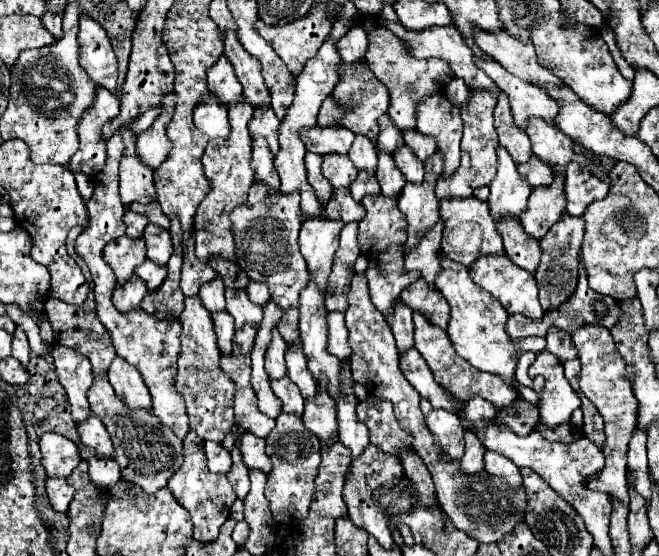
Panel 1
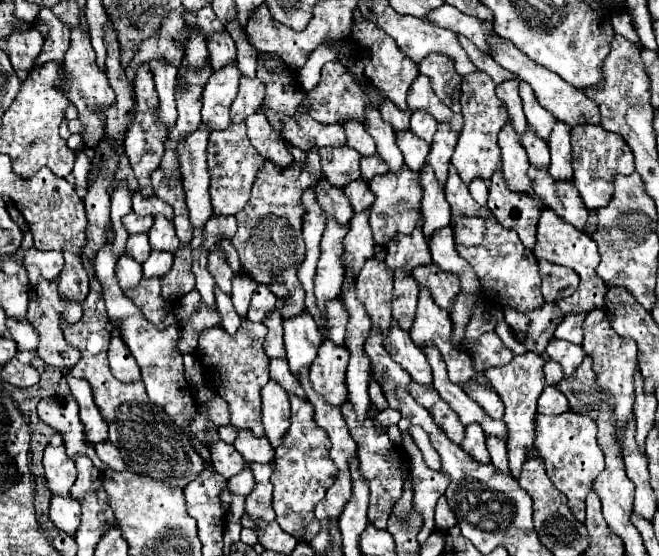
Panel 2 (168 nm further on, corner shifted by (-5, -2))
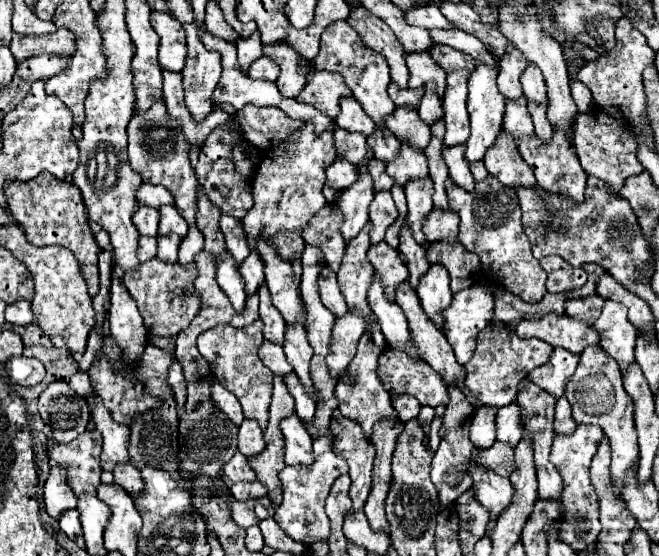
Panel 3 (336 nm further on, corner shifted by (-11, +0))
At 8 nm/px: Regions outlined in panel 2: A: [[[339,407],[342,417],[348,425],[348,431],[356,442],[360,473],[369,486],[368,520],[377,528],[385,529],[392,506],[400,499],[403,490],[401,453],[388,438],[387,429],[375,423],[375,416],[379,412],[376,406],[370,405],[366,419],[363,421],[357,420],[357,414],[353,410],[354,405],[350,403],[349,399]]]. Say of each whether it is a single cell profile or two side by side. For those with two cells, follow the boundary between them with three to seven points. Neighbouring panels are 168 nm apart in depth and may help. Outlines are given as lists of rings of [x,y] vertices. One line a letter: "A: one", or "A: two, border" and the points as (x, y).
A: one

